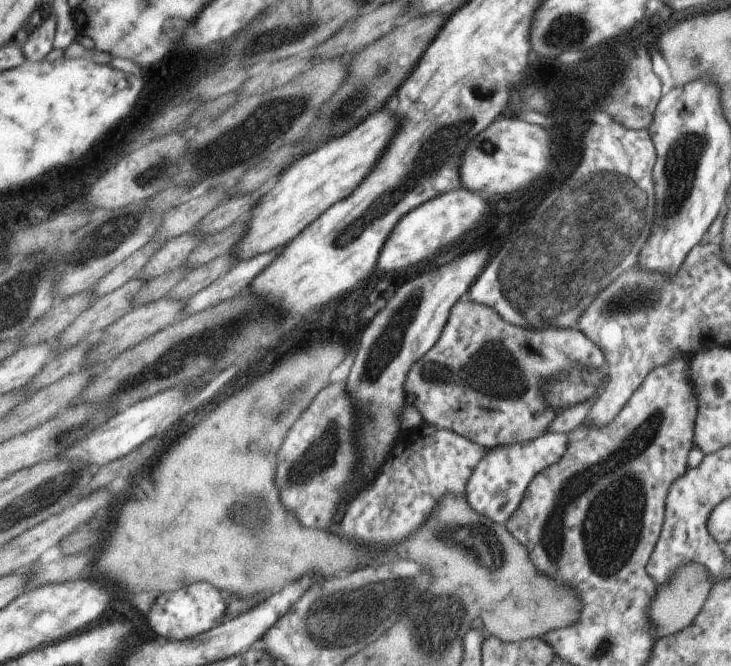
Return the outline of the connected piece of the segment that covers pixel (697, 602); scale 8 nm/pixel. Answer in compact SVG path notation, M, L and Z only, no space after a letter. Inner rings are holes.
M687 563L686 567L679 567L677 574L669 583L656 584L657 594L649 606L650 620L654 624L654 638L658 640L689 627L702 610L713 584L715 580L712 580L710 572L702 564L697 563Z

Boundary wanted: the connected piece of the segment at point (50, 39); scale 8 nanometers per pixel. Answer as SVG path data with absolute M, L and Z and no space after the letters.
M48 8L44 9L42 23L27 37L23 46L29 61L41 62L53 50L55 44L55 30L57 30L57 16Z

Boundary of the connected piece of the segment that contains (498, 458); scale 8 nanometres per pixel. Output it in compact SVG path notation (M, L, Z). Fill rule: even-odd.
M543 434L525 443L498 445L497 447L490 448L487 455L478 460L477 466L475 466L473 474L471 474L469 482L467 482L466 501L481 516L494 520L498 525L505 525L506 520L517 508L526 484L535 476L536 472L558 461L565 450L565 445L566 434Z

